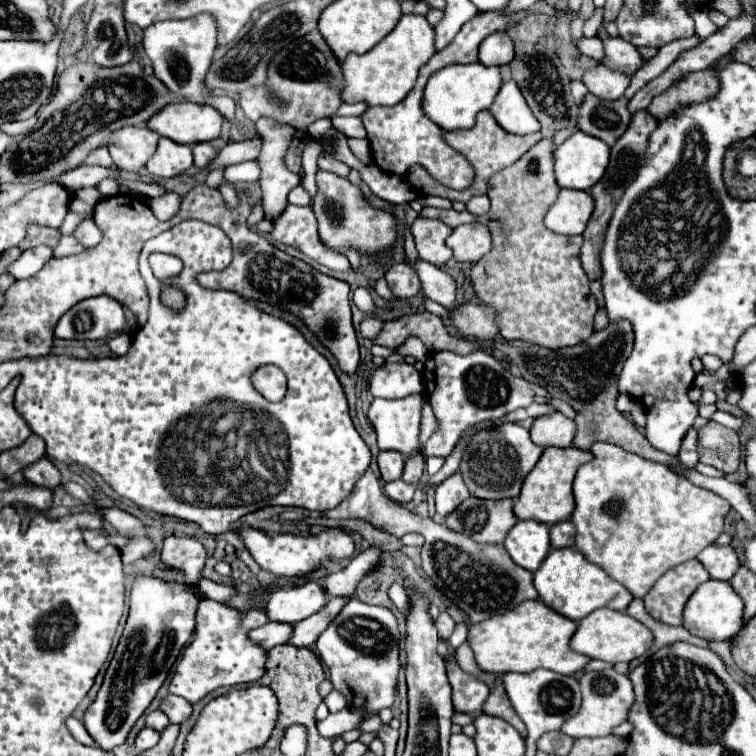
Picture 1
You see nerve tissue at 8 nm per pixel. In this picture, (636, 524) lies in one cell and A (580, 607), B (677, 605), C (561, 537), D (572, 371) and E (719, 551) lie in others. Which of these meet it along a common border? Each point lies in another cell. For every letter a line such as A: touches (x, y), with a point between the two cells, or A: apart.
A: touches (604, 570)
B: touches (665, 572)
C: touches (575, 530)
D: touches (631, 452)
E: touches (704, 548)

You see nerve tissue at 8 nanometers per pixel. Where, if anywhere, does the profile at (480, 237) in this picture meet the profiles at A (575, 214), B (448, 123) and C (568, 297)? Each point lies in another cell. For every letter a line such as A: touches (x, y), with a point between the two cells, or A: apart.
A: apart
B: apart
C: touches (490, 234)

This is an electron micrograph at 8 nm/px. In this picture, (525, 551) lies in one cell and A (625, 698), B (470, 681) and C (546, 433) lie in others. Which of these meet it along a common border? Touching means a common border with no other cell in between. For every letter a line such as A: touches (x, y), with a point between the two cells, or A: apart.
A: apart
B: apart
C: apart

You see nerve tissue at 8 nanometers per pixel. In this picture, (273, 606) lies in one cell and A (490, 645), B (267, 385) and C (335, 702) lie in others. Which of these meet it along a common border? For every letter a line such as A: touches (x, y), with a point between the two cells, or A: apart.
A: apart
B: apart
C: apart

